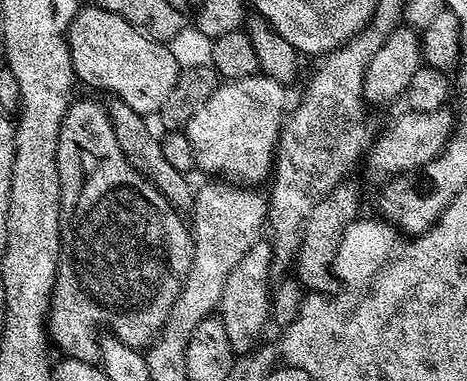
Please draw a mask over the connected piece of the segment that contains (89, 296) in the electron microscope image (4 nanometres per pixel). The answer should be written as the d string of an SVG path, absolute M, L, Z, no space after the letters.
M71 102L68 112L64 116L64 124L60 128L60 140L58 141L58 171L60 172L60 184L62 185L62 255L58 261L58 275L54 285L54 295L50 301L50 316L48 319L48 333L50 341L58 346L67 358L75 358L81 362L97 363L100 358L100 334L94 330L78 330L78 310L98 310L102 306L102 318L113 337L118 338L124 344L135 348L149 347L161 335L166 321L170 319L170 310L174 307L174 301L182 291L182 285L186 282L186 273L194 263L194 239L191 231L182 223L183 216L175 206L163 196L156 187L144 176L132 168L132 164L121 151L120 144L116 140L116 132L110 122L109 112L105 105L98 102Z

